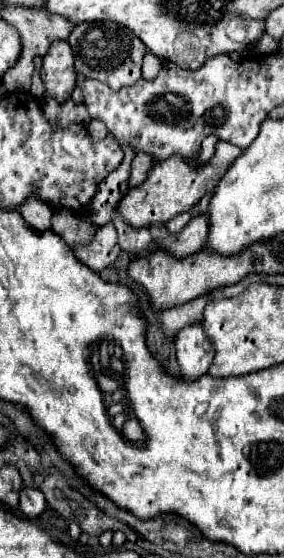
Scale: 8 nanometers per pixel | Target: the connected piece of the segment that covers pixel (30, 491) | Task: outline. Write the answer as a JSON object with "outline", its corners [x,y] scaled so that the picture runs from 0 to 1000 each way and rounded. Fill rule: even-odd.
{"outline":[[[81,875],[74,878],[67,914],[95,928],[130,928],[158,914],[158,889],[151,889],[151,882],[130,878],[130,875]]]}

